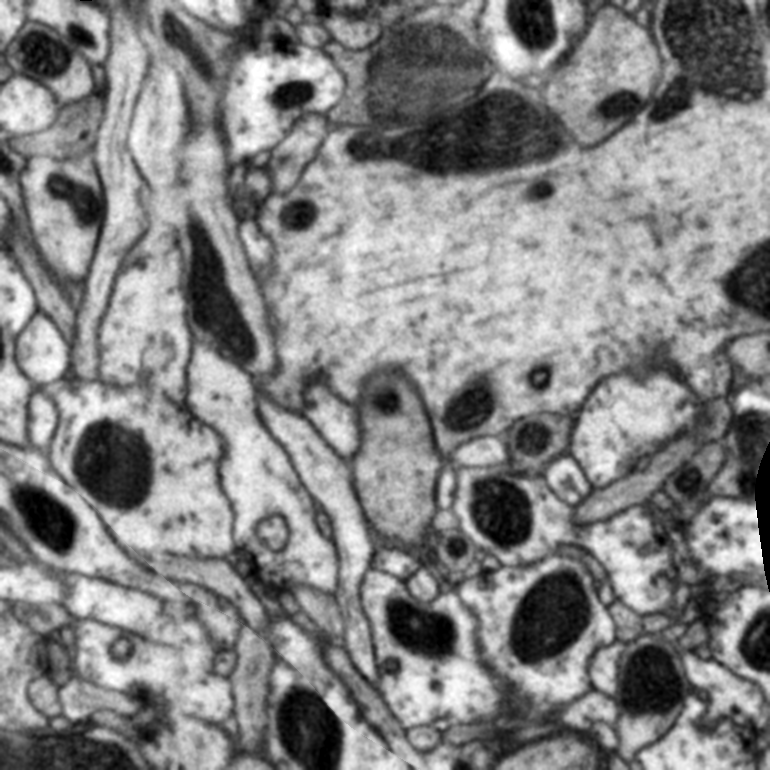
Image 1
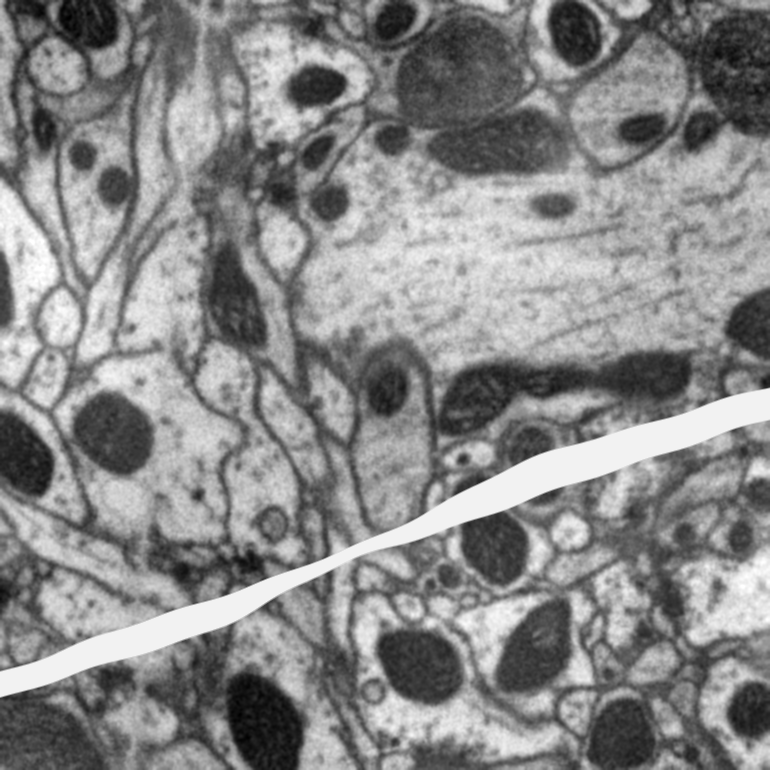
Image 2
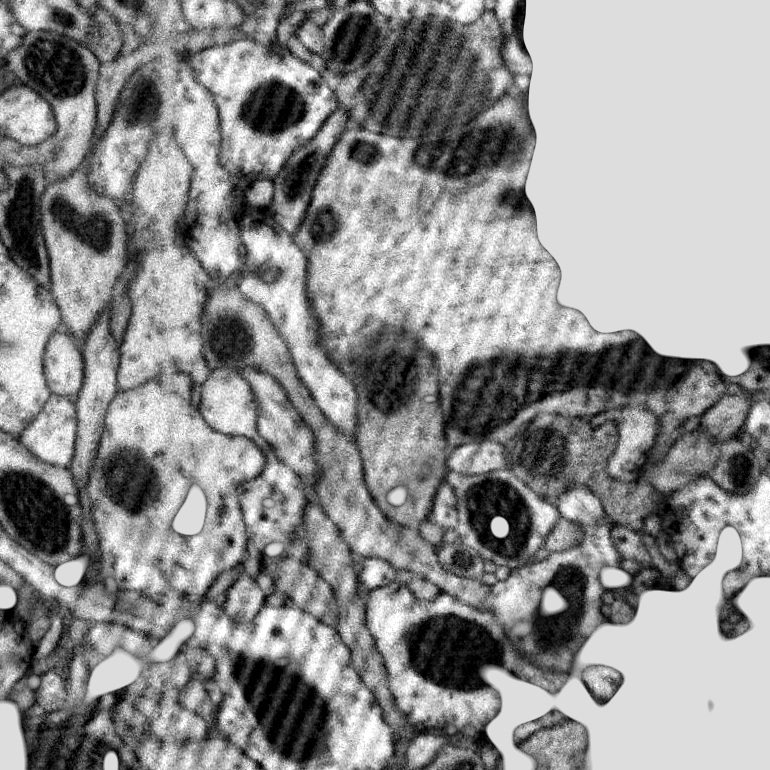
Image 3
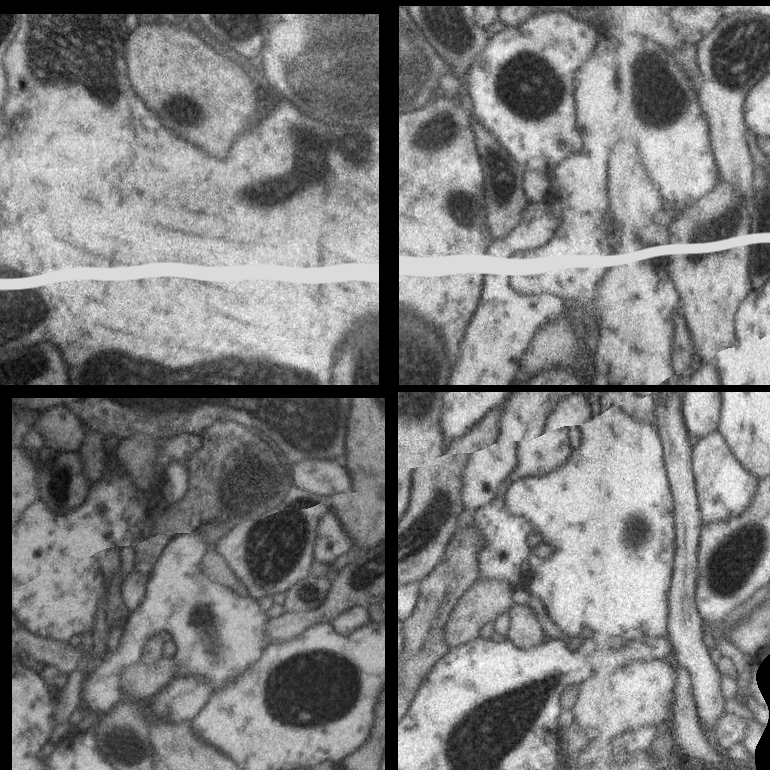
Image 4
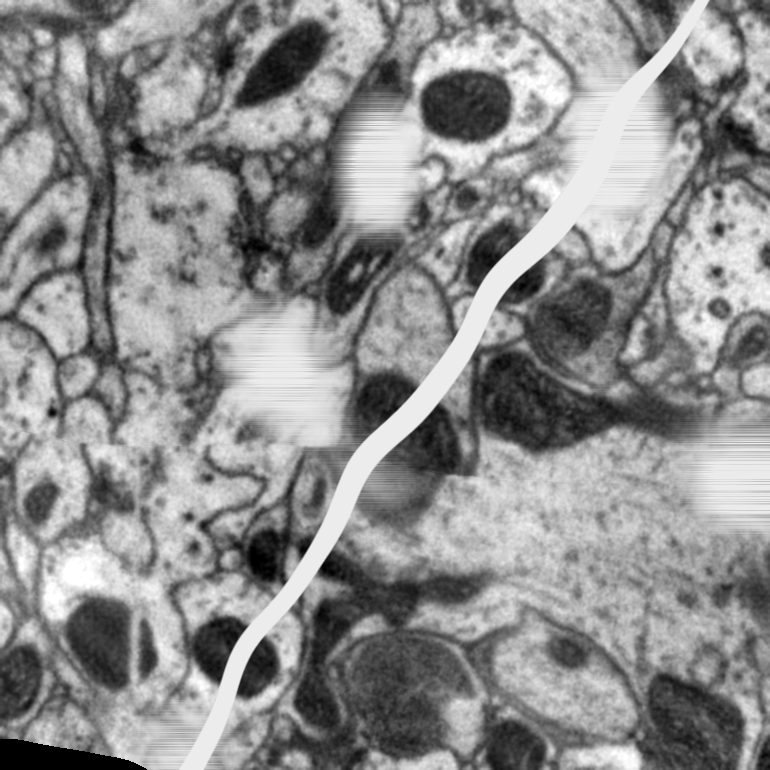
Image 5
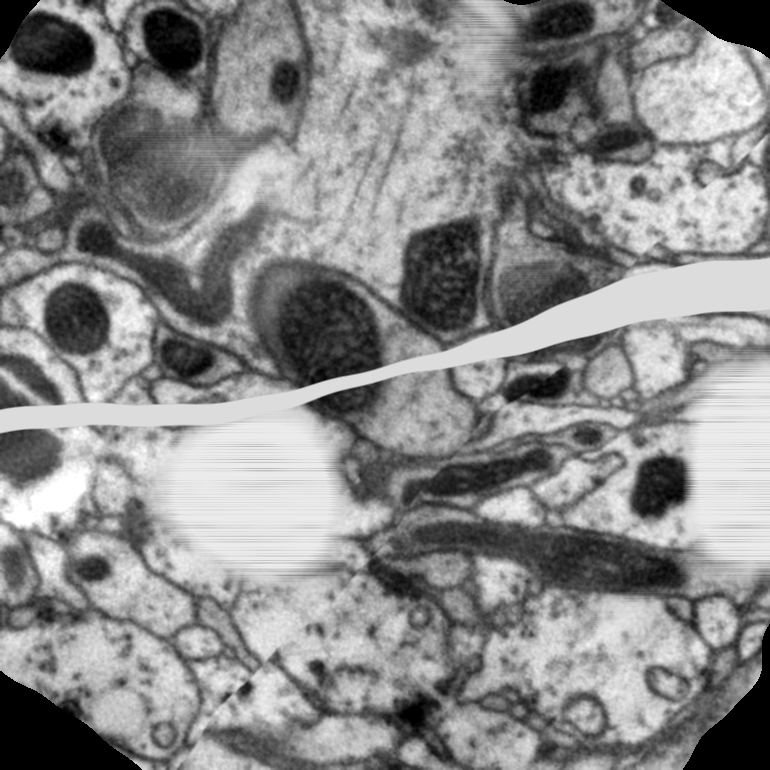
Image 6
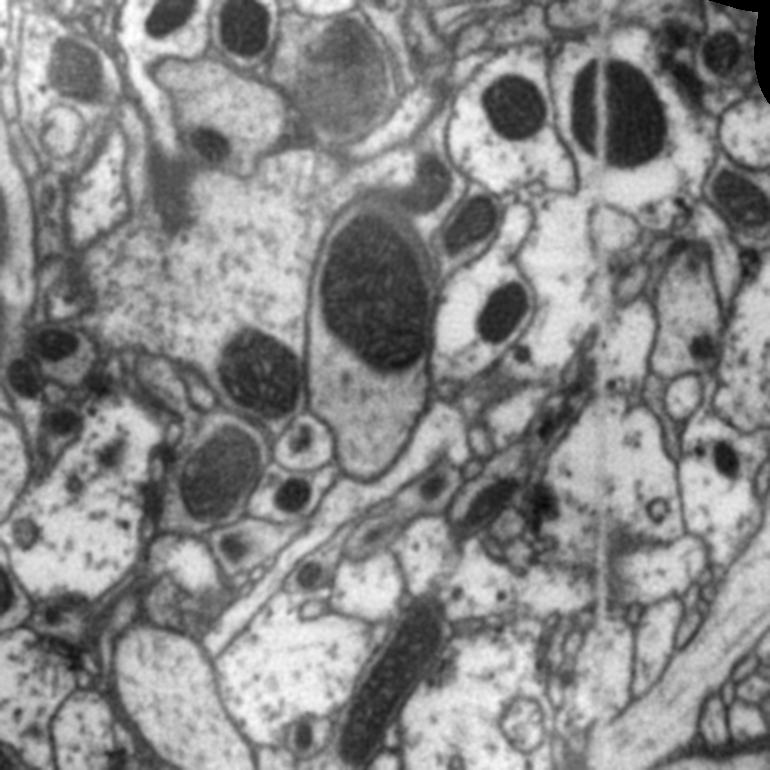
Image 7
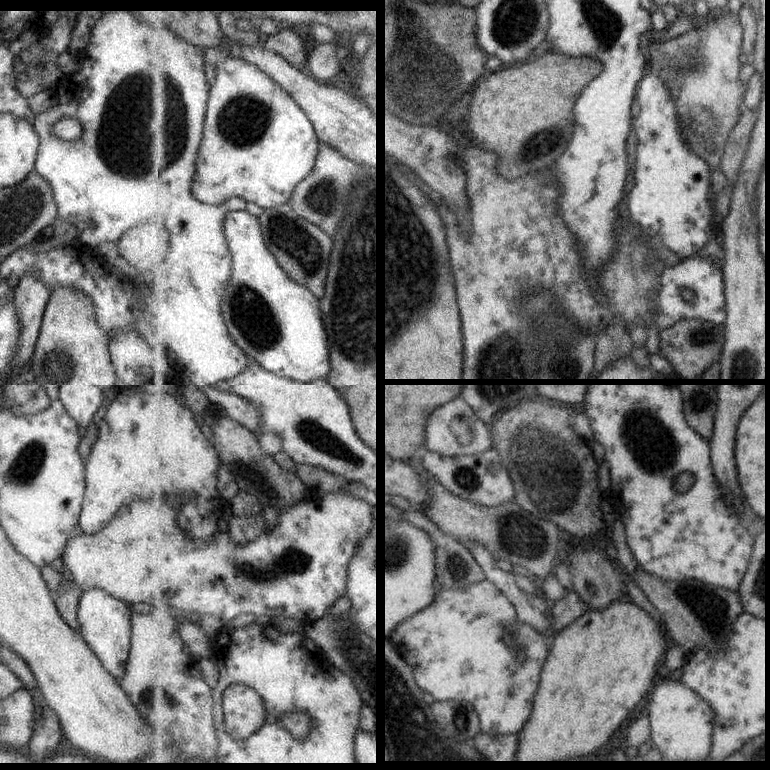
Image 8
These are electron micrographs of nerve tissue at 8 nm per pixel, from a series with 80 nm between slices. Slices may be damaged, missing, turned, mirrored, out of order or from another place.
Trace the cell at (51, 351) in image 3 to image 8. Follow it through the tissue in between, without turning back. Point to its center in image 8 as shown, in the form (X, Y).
(80, 398)

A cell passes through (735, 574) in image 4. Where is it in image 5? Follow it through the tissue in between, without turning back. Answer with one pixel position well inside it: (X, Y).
(49, 235)

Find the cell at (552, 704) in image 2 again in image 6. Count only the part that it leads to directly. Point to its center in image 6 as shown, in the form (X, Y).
(657, 339)

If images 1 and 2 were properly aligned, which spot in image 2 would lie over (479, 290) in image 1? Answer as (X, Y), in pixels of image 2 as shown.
(493, 296)

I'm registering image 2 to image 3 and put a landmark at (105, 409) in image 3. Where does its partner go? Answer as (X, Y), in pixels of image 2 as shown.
(101, 368)

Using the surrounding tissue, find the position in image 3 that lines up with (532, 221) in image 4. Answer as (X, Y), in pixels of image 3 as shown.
(262, 229)

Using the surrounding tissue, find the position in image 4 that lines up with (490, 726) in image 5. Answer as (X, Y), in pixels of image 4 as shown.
(264, 32)

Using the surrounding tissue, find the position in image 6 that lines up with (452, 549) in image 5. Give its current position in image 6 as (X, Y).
(297, 232)

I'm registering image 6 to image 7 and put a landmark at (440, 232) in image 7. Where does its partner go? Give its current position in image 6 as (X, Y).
(221, 341)

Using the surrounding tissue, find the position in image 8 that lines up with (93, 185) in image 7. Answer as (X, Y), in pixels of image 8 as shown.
(670, 178)

